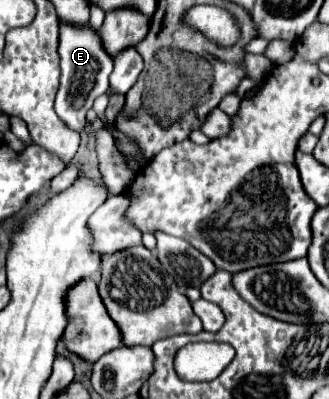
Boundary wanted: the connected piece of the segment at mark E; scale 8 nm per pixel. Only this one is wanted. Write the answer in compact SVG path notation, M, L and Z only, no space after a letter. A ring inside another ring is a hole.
M60 24L60 90L56 94L54 110L60 116L60 120L72 128L74 132L82 134L88 126L86 112L92 108L92 102L96 96L108 92L108 76L112 72L112 58L104 52L102 42L98 38L98 32L92 28L76 28L68 24Z

